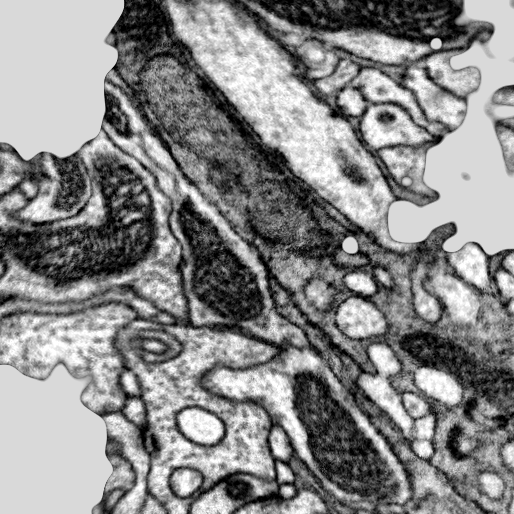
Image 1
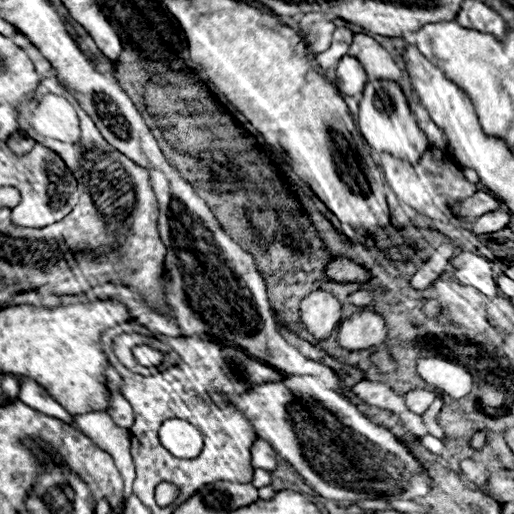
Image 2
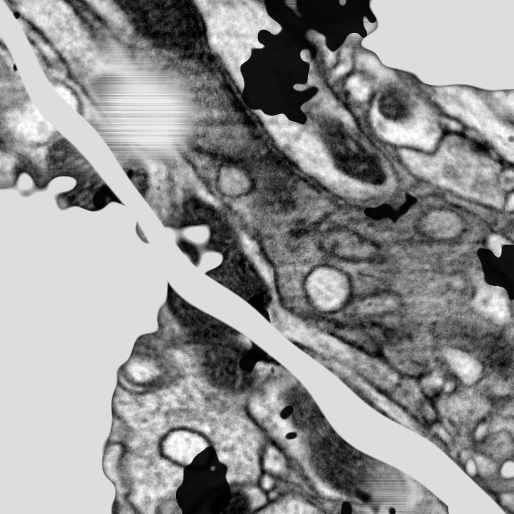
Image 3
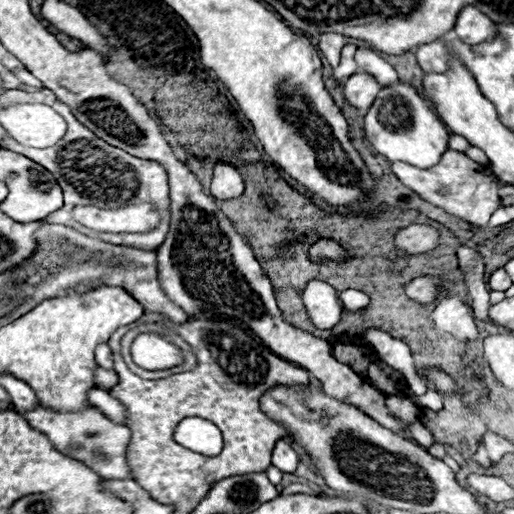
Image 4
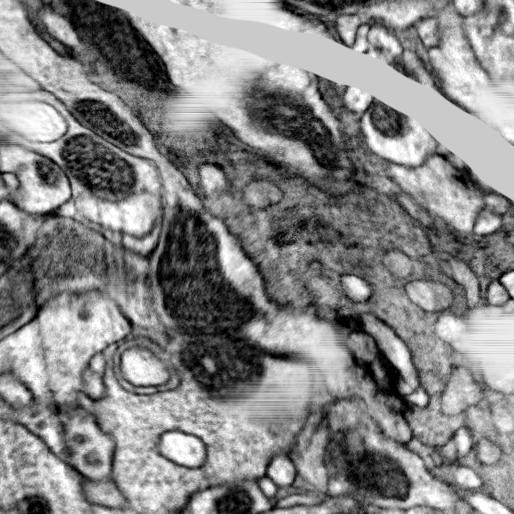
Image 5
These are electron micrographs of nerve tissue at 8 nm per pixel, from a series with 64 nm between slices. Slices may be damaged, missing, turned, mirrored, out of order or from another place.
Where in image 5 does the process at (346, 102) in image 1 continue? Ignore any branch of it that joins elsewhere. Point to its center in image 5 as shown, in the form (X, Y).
(359, 96)

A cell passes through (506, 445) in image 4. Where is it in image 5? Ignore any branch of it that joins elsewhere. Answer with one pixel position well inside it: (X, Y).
(464, 441)

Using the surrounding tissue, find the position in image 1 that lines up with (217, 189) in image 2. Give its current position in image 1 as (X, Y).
(225, 190)

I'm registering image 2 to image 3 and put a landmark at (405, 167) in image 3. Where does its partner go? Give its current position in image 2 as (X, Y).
(390, 181)

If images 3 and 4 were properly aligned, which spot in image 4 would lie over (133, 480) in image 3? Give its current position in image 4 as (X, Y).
(144, 465)

